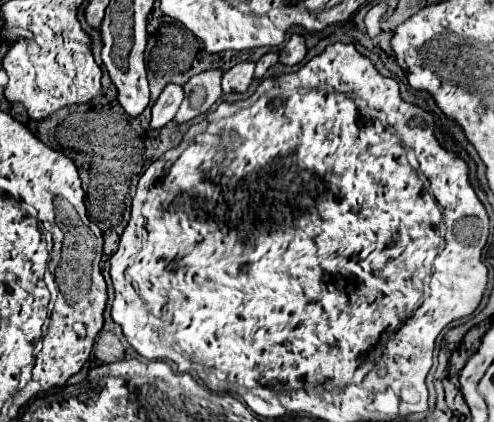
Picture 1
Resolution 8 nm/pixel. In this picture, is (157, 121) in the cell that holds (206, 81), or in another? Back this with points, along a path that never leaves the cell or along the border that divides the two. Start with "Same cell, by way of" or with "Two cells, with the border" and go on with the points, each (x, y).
Two cells, with the border (174, 119), (174, 116), (176, 116), (176, 112), (178, 112), (179, 105), (182, 103), (184, 97), (183, 86)

